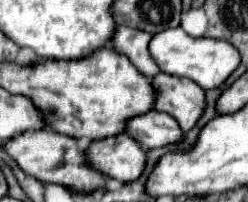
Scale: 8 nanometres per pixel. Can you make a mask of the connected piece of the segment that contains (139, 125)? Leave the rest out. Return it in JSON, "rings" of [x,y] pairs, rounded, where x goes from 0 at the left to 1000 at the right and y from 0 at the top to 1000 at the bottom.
{"rings":[[[605,545],[589,564],[524,584],[508,604],[500,653],[548,683],[556,723],[581,743],[710,713],[718,693],[734,693],[734,644],[718,604],[685,564],[661,564],[637,545]]]}

